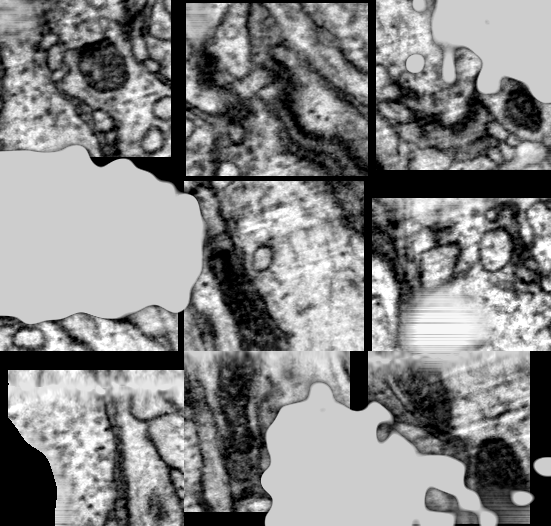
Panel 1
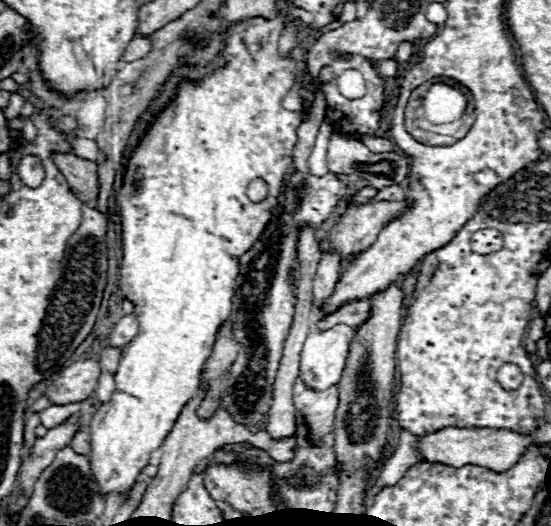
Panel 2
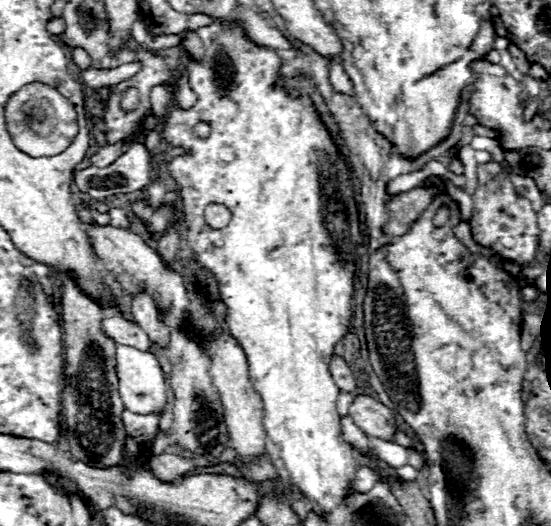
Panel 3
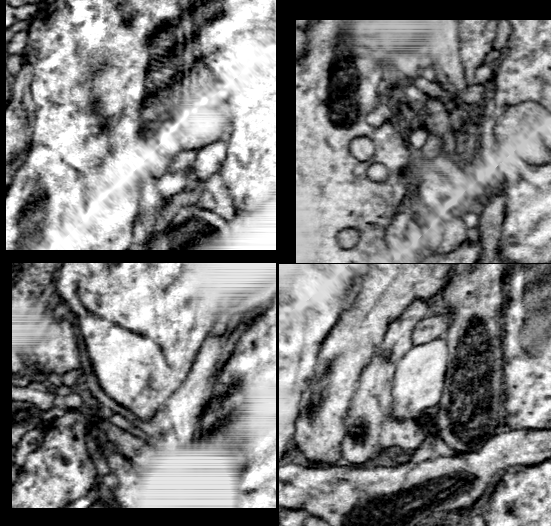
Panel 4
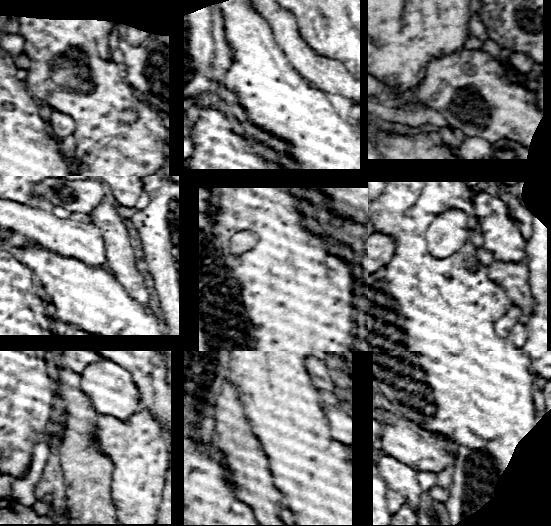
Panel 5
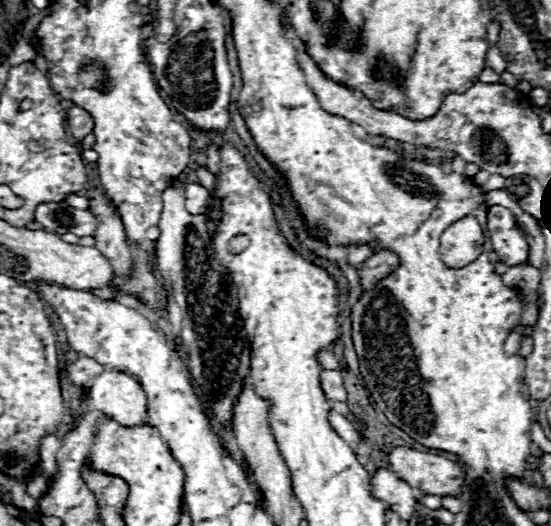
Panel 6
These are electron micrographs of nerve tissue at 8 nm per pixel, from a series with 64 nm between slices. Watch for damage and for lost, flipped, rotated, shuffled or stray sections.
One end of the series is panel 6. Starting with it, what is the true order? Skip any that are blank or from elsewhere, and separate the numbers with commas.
6, 5, 1, 2, 3, 4

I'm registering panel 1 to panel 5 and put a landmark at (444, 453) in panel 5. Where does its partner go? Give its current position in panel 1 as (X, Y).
(459, 450)

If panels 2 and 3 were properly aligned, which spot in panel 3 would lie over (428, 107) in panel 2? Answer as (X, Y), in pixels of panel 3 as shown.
(51, 116)

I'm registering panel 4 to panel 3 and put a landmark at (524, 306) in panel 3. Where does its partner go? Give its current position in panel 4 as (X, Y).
(31, 36)

